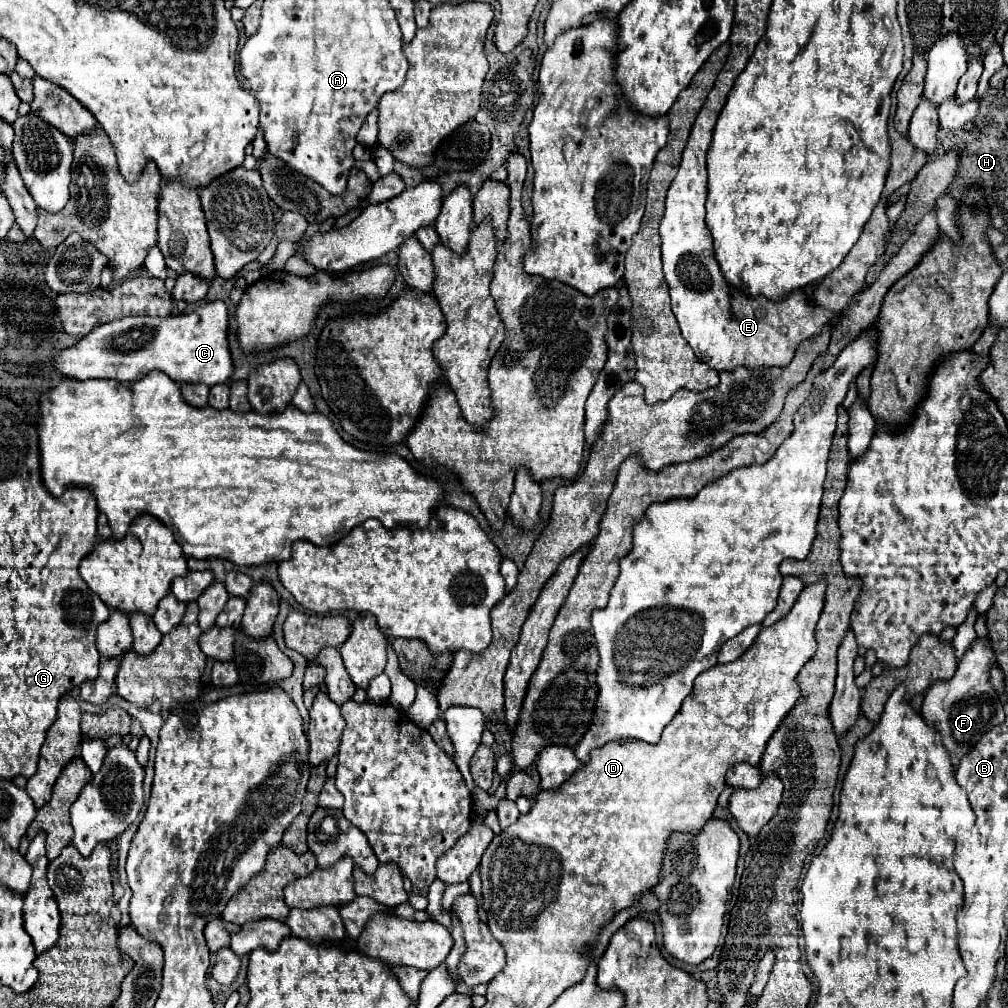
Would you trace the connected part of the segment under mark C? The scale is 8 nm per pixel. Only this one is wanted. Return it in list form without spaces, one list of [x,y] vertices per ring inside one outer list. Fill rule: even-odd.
[[[215,300],[189,314],[167,318],[119,318],[95,328],[71,348],[57,352],[53,368],[75,380],[113,378],[119,382],[137,382],[151,370],[161,370],[177,384],[225,384],[233,374],[227,342],[227,306]]]

